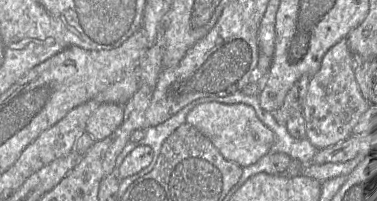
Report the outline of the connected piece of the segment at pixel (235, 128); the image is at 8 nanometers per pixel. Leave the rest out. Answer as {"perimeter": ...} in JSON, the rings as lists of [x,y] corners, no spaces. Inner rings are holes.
{"perimeter":[[[215,101],[202,103],[188,113],[186,122],[204,134],[225,159],[242,168],[256,163],[269,151],[275,141],[273,131],[258,118],[253,107],[244,103],[223,104]]]}

